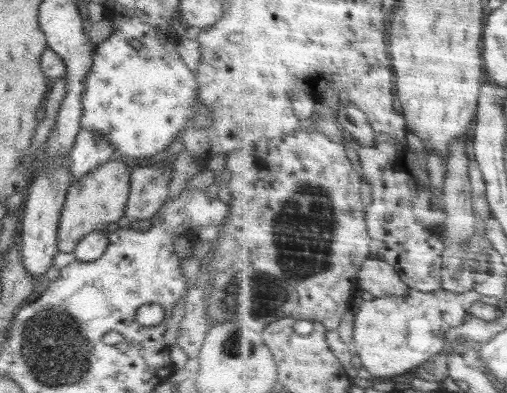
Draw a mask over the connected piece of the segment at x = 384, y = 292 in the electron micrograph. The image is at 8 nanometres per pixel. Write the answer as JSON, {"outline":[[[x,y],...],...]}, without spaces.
{"outline":[[[378,254],[371,255],[366,261],[361,271],[359,288],[370,292],[376,298],[406,297],[411,292],[409,283],[402,279],[400,271]]]}

